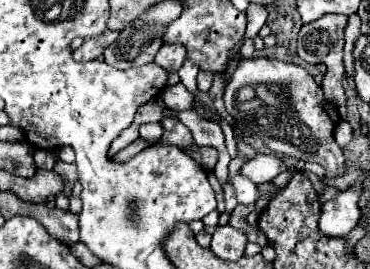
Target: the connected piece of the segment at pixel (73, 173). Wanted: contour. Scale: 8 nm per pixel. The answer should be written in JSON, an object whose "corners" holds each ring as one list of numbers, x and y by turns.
{"corners":[[59,161,57,165,55,165,55,171,61,175,61,177,65,177,65,195,69,197,71,195,71,187,73,187,73,183,77,181,77,165,75,163,63,163,63,161]]}

